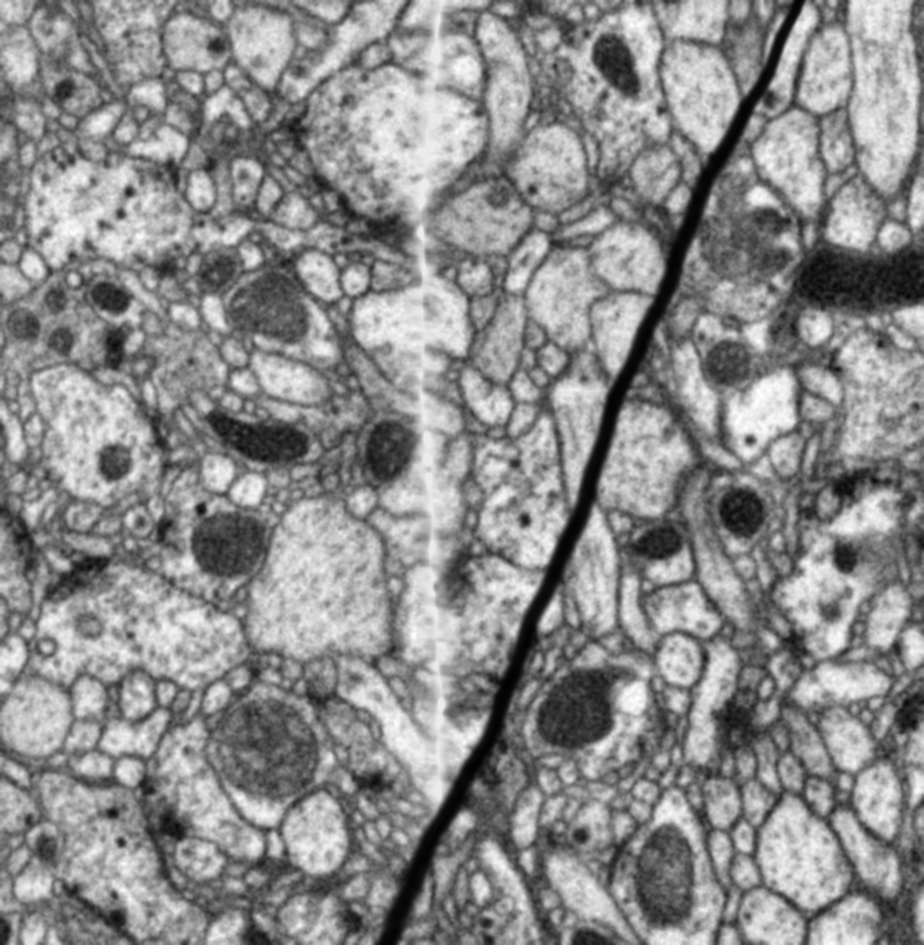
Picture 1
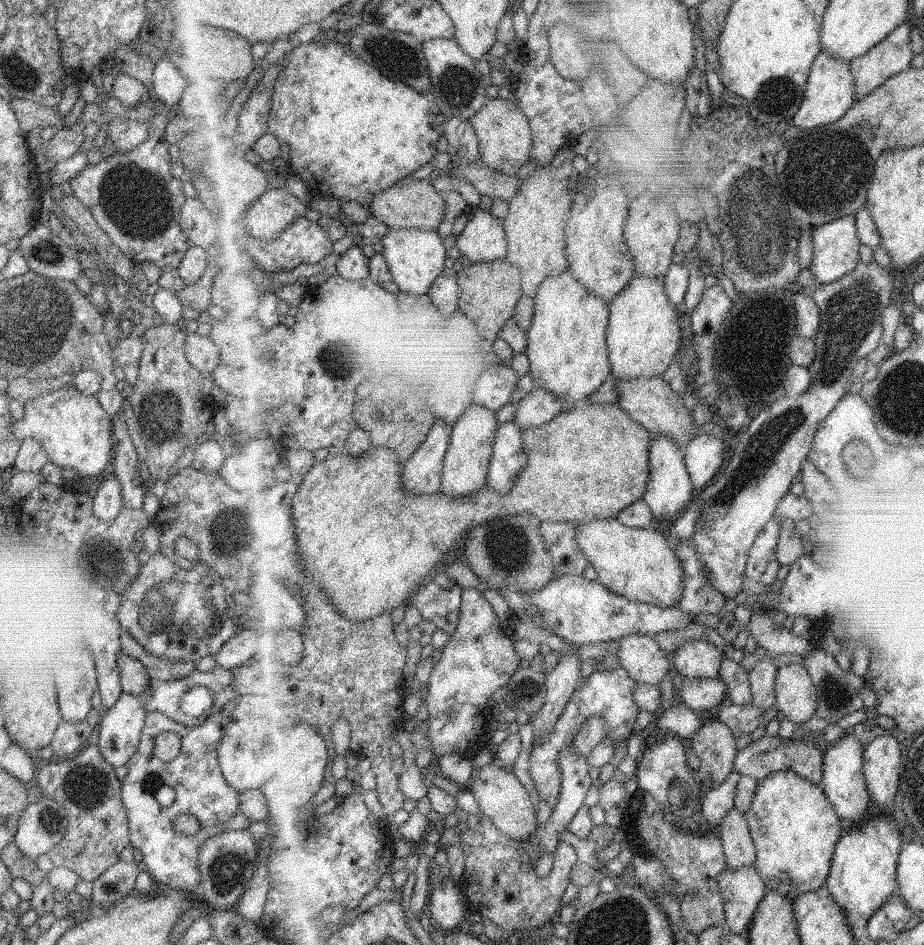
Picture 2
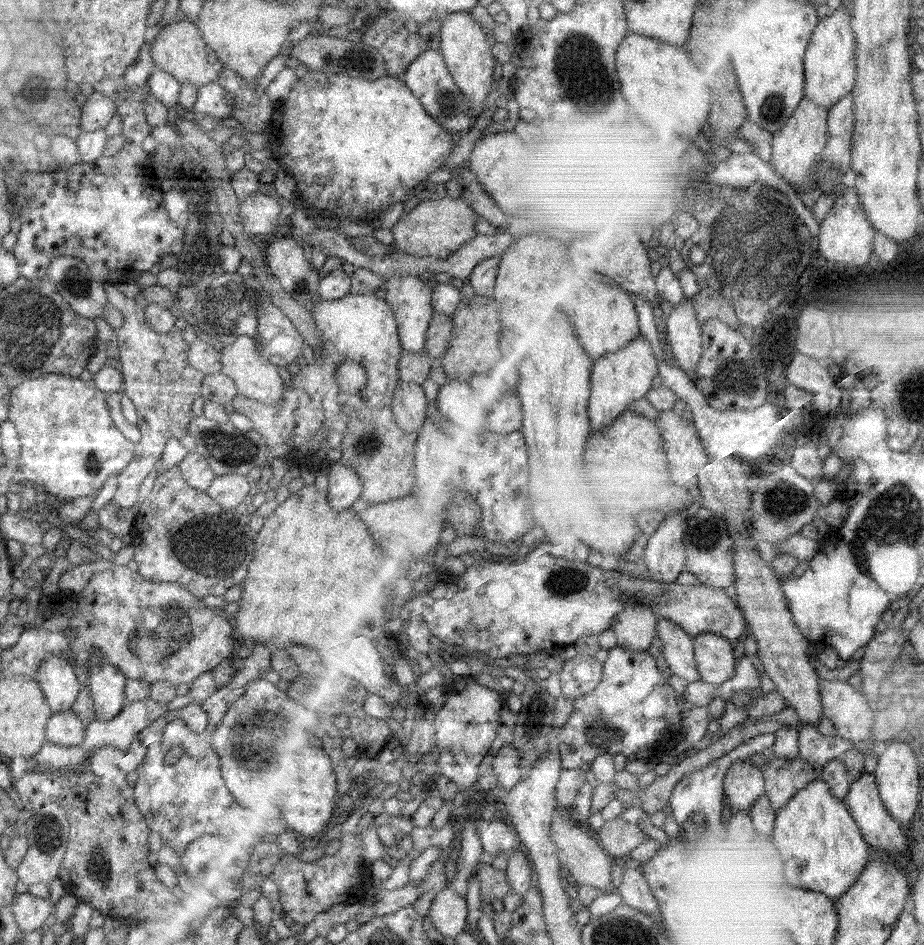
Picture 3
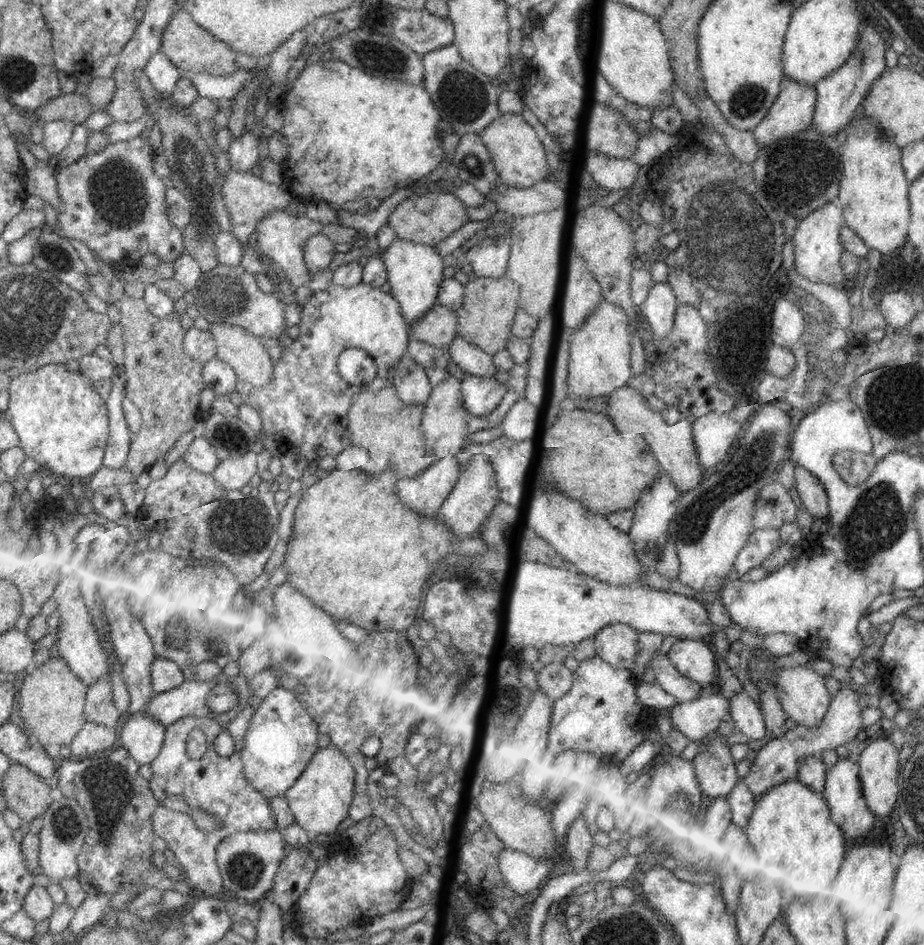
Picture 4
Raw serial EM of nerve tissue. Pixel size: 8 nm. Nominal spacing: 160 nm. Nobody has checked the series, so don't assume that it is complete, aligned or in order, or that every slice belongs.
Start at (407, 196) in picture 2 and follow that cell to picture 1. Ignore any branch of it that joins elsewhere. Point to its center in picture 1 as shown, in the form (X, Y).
(486, 220)

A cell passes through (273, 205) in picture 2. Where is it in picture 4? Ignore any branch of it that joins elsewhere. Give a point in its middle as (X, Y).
(279, 235)

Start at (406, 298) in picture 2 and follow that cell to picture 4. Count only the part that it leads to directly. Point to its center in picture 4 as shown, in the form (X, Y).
(437, 328)

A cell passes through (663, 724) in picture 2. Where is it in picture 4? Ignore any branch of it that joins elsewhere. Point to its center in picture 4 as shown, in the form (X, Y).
(696, 719)

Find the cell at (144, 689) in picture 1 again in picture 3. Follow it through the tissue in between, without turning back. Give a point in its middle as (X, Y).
(107, 682)

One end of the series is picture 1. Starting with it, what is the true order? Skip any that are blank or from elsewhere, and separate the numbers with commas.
1, 3, 4, 2

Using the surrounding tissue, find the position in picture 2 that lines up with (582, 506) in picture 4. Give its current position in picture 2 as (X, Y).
(597, 509)

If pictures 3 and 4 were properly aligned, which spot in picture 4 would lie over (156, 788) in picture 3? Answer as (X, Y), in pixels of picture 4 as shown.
(175, 788)

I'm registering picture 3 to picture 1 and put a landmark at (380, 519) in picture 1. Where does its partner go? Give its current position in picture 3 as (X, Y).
(357, 521)

